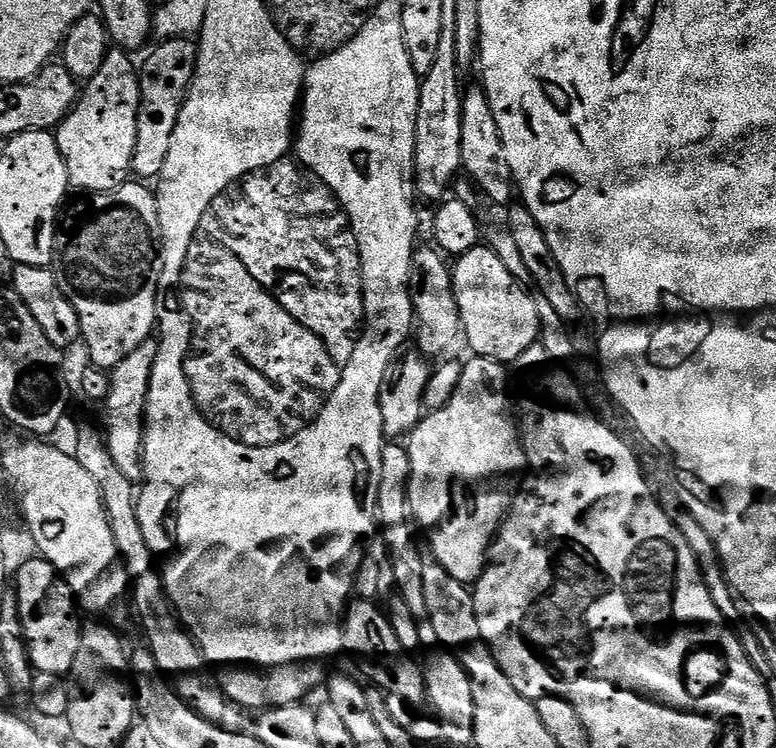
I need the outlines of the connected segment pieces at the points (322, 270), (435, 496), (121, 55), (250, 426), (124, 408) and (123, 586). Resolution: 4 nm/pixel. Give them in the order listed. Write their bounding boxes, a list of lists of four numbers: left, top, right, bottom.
[[200,158,365,364],[406,355,526,586],[54,47,140,193],[200,358,332,448],[102,339,159,482],[4,438,130,612]]

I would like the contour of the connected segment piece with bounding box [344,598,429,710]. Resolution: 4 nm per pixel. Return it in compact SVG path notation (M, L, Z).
M353 599L344 613L344 648L352 651L360 659L360 668L369 676L371 683L388 696L406 698L408 705L414 710L427 705L428 692L424 683L421 665L412 661L413 657L404 651L398 642L398 634L394 634L394 626L389 613L379 608L379 603Z

